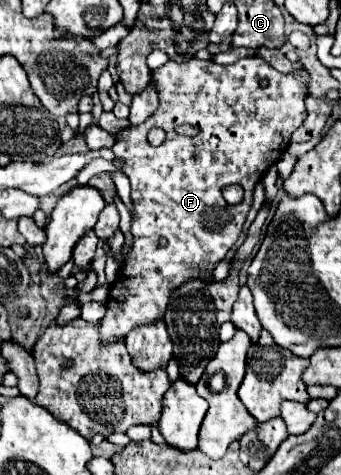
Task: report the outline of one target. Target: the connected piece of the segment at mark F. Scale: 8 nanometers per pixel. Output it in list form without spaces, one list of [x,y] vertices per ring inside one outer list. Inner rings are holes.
[[[260,57],[238,59],[232,65],[218,65],[214,61],[200,59],[190,59],[186,63],[168,61],[152,71],[152,85],[160,99],[158,109],[142,125],[122,129],[112,149],[116,157],[122,157],[120,169],[130,179],[130,199],[134,203],[130,233],[134,241],[128,257],[118,271],[118,279],[110,287],[110,301],[106,301],[108,313],[100,319],[100,339],[104,341],[104,345],[126,339],[132,327],[152,325],[160,321],[166,313],[172,289],[178,289],[180,285],[184,285],[184,281],[214,281],[212,271],[226,257],[226,253],[232,249],[242,233],[256,183],[270,169],[270,165],[274,165],[282,157],[290,143],[290,135],[306,119],[306,83],[306,71],[284,75]],[[182,123],[198,125],[200,135],[178,135],[174,129]],[[153,127],[162,127],[166,131],[166,141],[160,147],[152,147],[146,139],[148,130]],[[234,183],[244,189],[244,199],[238,205],[230,207],[222,197],[222,189]],[[160,239],[166,239],[166,245],[160,245]]]

